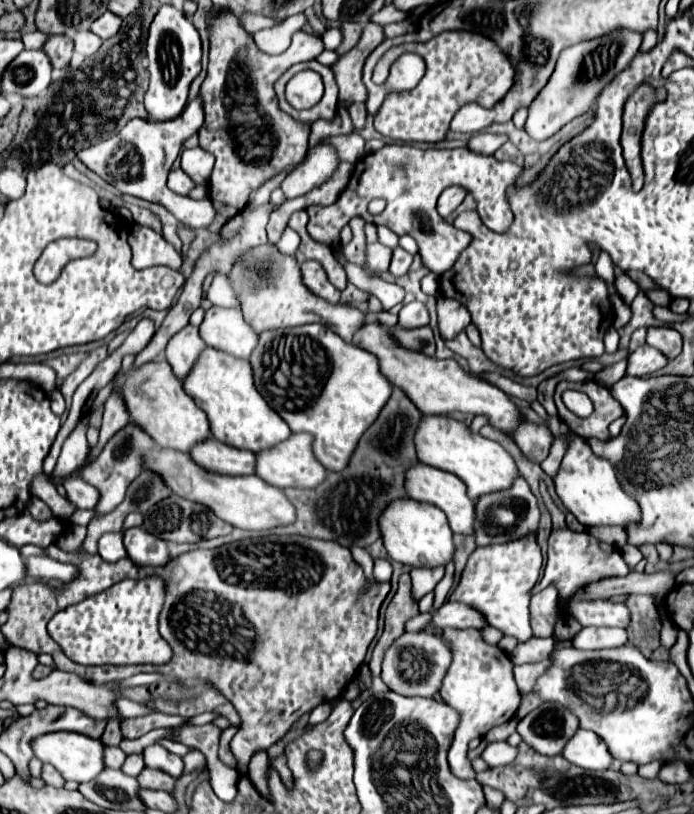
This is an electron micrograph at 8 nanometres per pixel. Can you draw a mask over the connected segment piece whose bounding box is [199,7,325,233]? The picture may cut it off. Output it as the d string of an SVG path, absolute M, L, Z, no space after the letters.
M213 7L209 11L207 29L209 29L211 51L209 51L207 77L201 85L201 97L205 101L205 123L199 131L199 147L215 155L215 167L209 177L209 193L211 193L209 197L215 203L215 207L217 207L217 203L227 207L227 209L217 209L217 221L211 227L211 231L219 233L223 223L245 207L245 201L253 189L263 185L265 179L271 179L277 173L285 171L289 165L299 165L307 157L311 125L307 121L297 121L279 109L279 101L277 101L273 85L291 65L317 59L325 47L323 47L323 41L319 35L297 31L293 35L287 51L283 51L281 55L267 55L255 45L253 33L249 33L243 27L241 17L229 9L221 9L221 7Z

